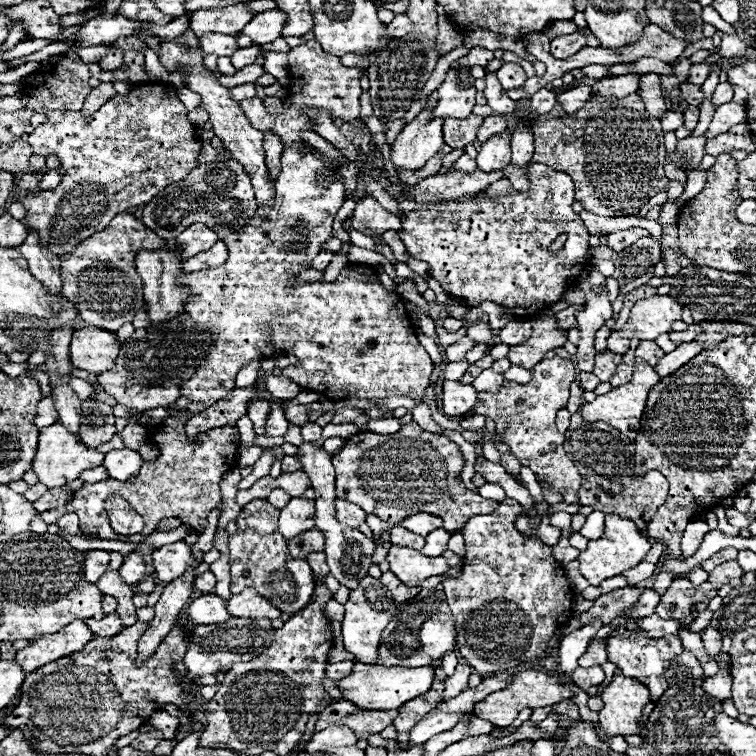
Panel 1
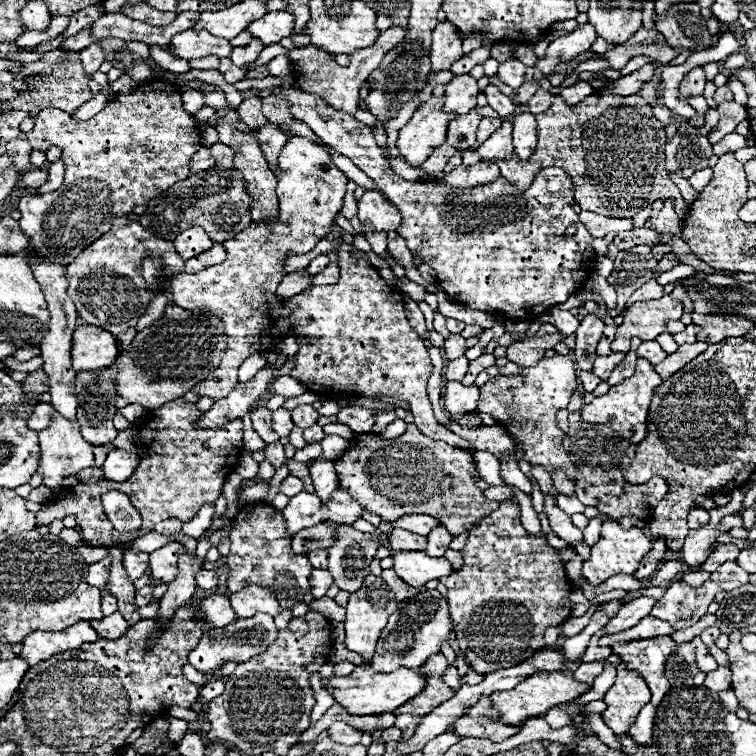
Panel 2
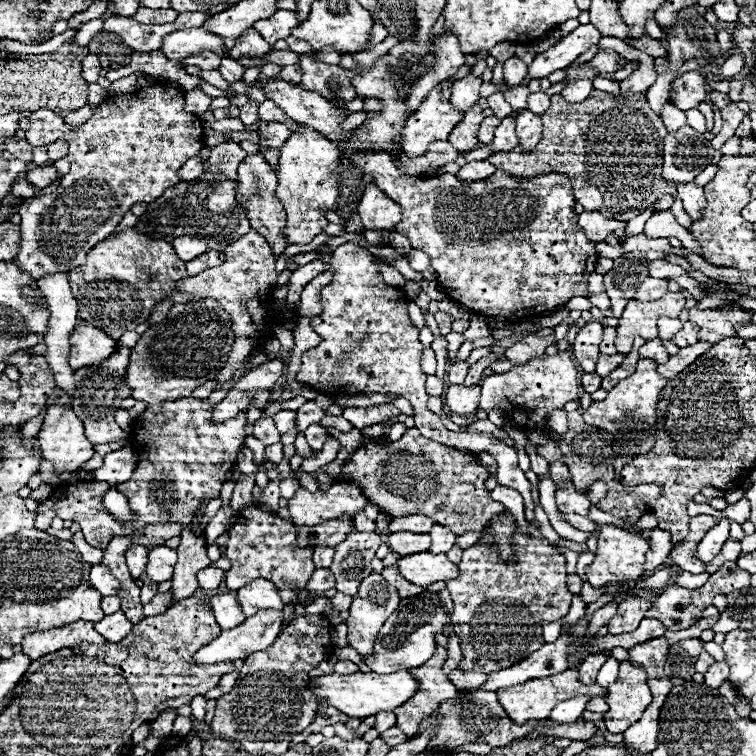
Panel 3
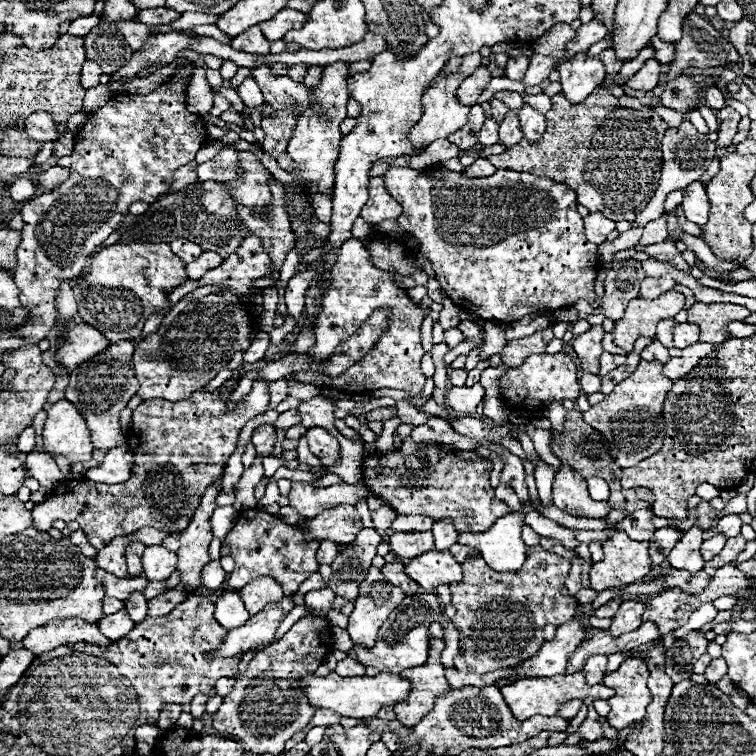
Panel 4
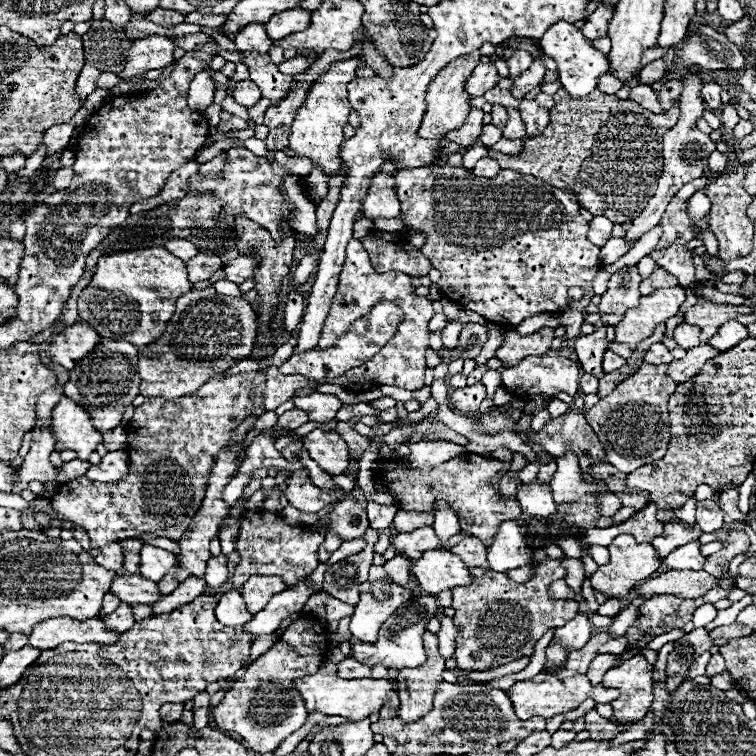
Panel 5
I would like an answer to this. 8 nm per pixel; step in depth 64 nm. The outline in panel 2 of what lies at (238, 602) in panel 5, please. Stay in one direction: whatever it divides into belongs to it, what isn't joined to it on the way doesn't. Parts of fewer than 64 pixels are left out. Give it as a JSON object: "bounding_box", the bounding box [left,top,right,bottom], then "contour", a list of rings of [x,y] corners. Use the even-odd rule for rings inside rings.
{"bounding_box":[200,594,238,628],"contour":[[[212,594],[210,598],[204,598],[200,602],[200,614],[204,622],[214,624],[216,628],[224,628],[238,620],[236,614],[232,612],[228,594]]]}

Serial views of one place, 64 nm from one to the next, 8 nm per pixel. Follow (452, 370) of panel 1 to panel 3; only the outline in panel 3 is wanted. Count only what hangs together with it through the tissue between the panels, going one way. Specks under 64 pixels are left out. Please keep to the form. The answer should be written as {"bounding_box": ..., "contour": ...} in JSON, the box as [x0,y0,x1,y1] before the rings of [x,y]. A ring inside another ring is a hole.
{"bounding_box":[448,362,468,384],"contour":[[[460,362],[460,364],[454,364],[448,368],[448,382],[450,384],[464,384],[464,378],[468,374],[468,364],[466,362]]]}

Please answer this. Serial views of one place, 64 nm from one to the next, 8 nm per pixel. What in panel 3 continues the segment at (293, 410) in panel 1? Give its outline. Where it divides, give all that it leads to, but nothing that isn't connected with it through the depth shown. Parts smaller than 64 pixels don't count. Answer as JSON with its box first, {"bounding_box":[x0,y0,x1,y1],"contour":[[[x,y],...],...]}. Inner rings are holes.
{"bounding_box":[296,400,326,432],"contour":[[[308,400],[304,406],[296,410],[296,426],[300,432],[304,432],[312,424],[320,424],[320,420],[326,416],[326,406],[318,406],[314,400]]]}

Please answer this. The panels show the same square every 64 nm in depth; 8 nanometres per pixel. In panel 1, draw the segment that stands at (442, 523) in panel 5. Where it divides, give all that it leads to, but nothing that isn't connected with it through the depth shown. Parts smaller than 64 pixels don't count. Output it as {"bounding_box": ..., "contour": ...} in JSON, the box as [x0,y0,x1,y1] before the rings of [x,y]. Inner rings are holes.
{"bounding_box":[422,528,452,556],"contour":[[[436,528],[434,532],[430,532],[430,534],[426,536],[426,546],[422,548],[422,552],[424,552],[426,556],[440,556],[440,554],[444,554],[450,536],[452,536],[452,534],[446,532],[444,528]]]}

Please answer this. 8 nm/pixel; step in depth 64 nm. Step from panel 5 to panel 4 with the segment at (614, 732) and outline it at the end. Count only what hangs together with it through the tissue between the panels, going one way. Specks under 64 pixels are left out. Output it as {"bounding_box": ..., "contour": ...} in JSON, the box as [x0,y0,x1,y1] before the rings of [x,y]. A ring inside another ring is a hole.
{"bounding_box":[578,706,604,742],"contour":[[[592,706],[588,708],[588,718],[582,722],[578,734],[582,734],[584,740],[588,740],[588,742],[596,742],[596,740],[604,738],[604,732],[602,732],[602,726],[600,726],[600,716]]]}

